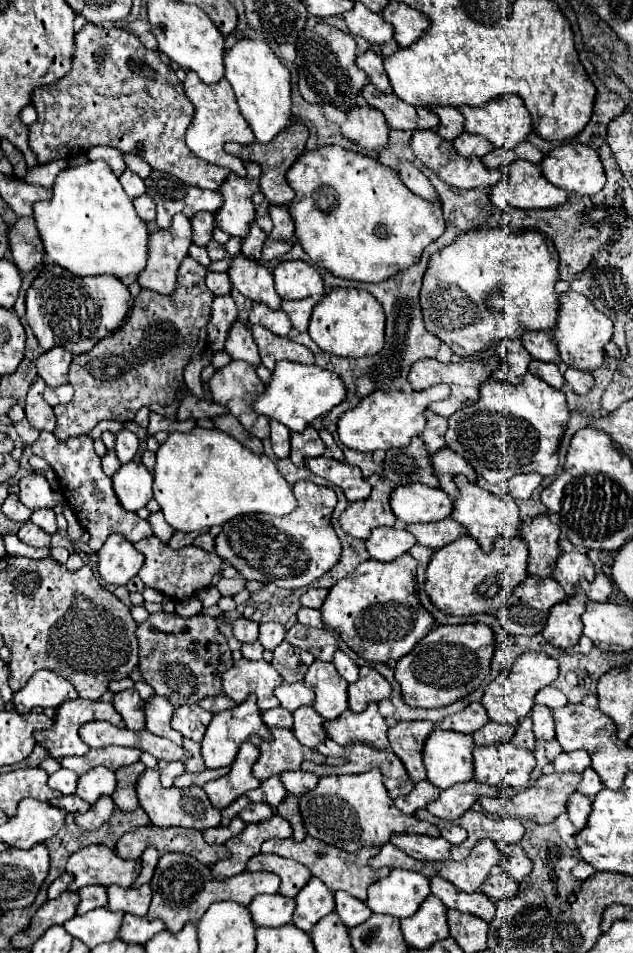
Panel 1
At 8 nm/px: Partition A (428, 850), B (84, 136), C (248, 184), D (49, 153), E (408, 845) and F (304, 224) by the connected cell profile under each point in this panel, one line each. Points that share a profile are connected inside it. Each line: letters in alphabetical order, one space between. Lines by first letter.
A E
B D
C
F

